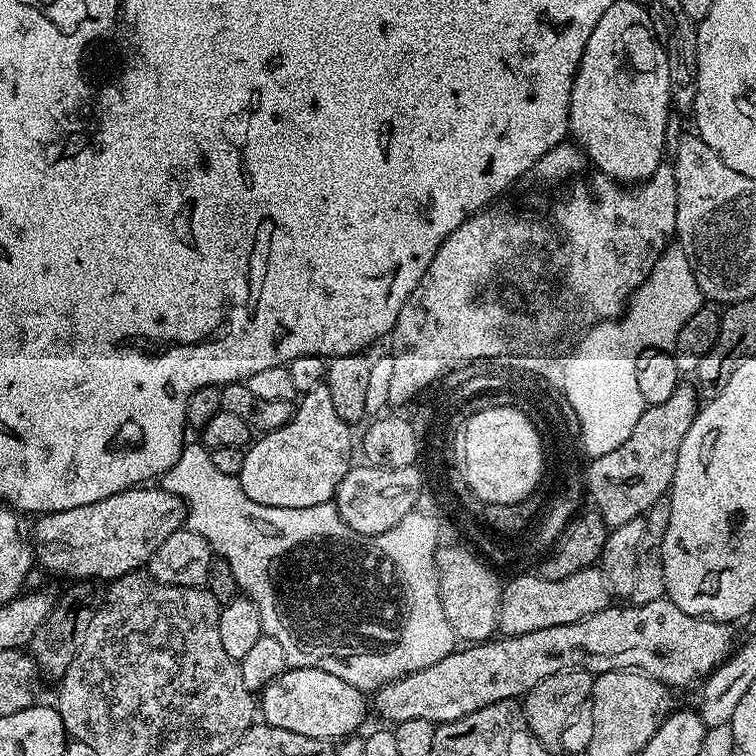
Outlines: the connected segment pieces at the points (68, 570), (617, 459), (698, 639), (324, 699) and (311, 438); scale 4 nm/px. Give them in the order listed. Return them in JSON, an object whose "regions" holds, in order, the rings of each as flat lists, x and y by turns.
{"regions":[[[137,486,105,500,90,502,86,506,74,506,74,510,49,512,37,520,40,521,37,522,32,536,30,532,30,540,34,545,34,556,39,567,41,564,60,576,72,576,68,578,76,582,111,582,143,569,154,550,158,550,158,546,162,546,162,542,166,542,170,534,185,527,186,505,179,496,167,492,162,486]],[[682,380,665,402,645,407,630,437,618,450,593,457,589,461,588,472,584,474,584,486,609,529,639,519,671,489,682,438,689,432,700,409,700,401,696,396,698,397,697,387]],[[670,599,655,600,654,602,646,602,645,604,629,603,628,608,615,608,615,606,609,606,602,609,601,612,595,612,590,614,584,620,578,622,570,622,569,624,563,624,562,626,550,626,546,630,534,630,533,632,527,632,521,636,505,636,501,635,500,640,497,638,489,638,483,642,472,642,467,646,461,647,459,650,453,650,446,658,442,658,438,662,434,662,430,666,420,668,417,672,408,672,404,676,399,676,396,680,389,681,388,684,382,684,379,688,375,689,374,696,376,696,376,704,374,700,374,708,381,712,386,719,392,720,388,722,399,722,406,718,426,718,431,720,433,724,445,724,451,720,457,720,462,718,466,714,470,714,474,710,482,710,482,706,490,706,494,702,502,702,503,700,516,700,523,697,534,686,538,686,538,682,542,682,542,678,546,678,550,674,555,672,571,672,573,670,583,670,591,672,593,674,599,674,601,672,627,672,629,670,634,672,642,672,646,676,653,676,654,679,659,680,661,684,665,686,684,686,686,684,692,684,703,681,713,669,731,655,734,648,732,644,732,628,731,623,722,620,710,620,702,616,691,616,686,614,686,610,682,610,678,605]],[[289,667,264,685,258,696,258,712,263,723,294,730,294,734,306,734,306,738,335,741,355,733,368,708,370,712,369,701,367,704,364,696,361,689,350,686,350,682,342,682,342,678,326,670]],[[327,386,303,393,292,420,280,429,263,433,245,451,238,479,246,498,262,506,290,508,329,503,354,464,352,432,349,424,338,418]]]}

